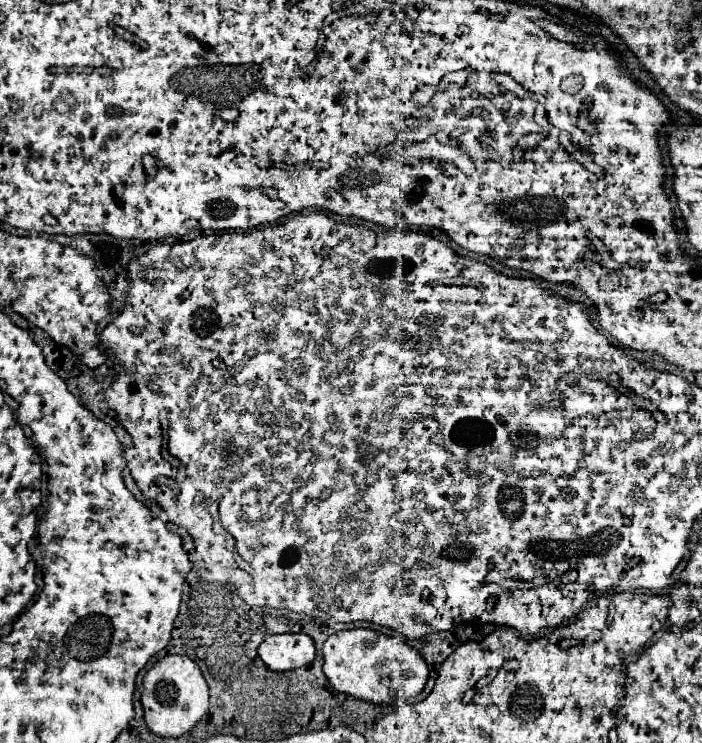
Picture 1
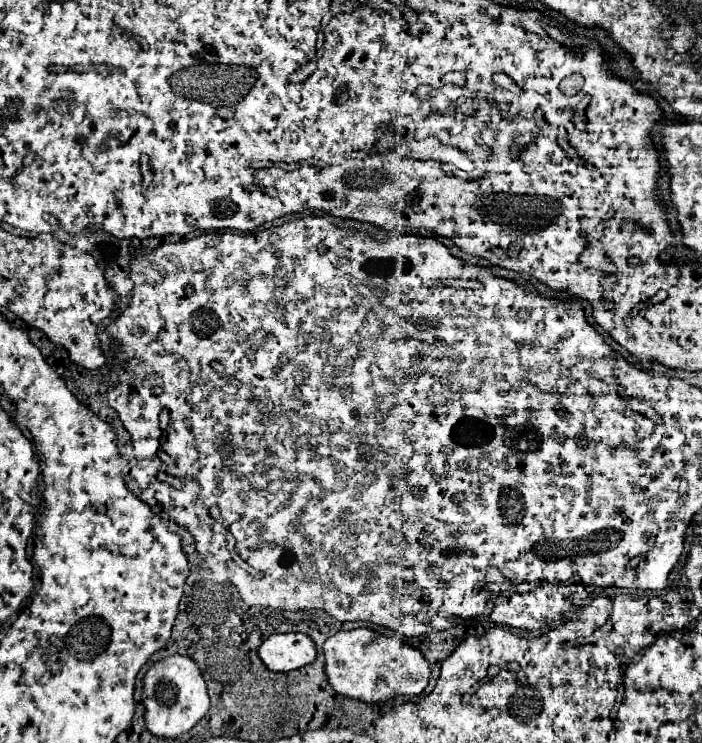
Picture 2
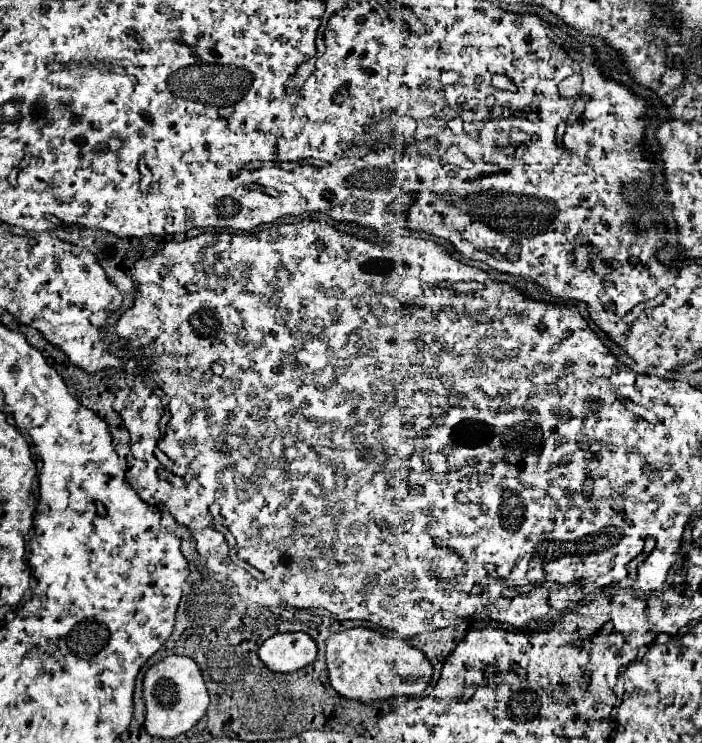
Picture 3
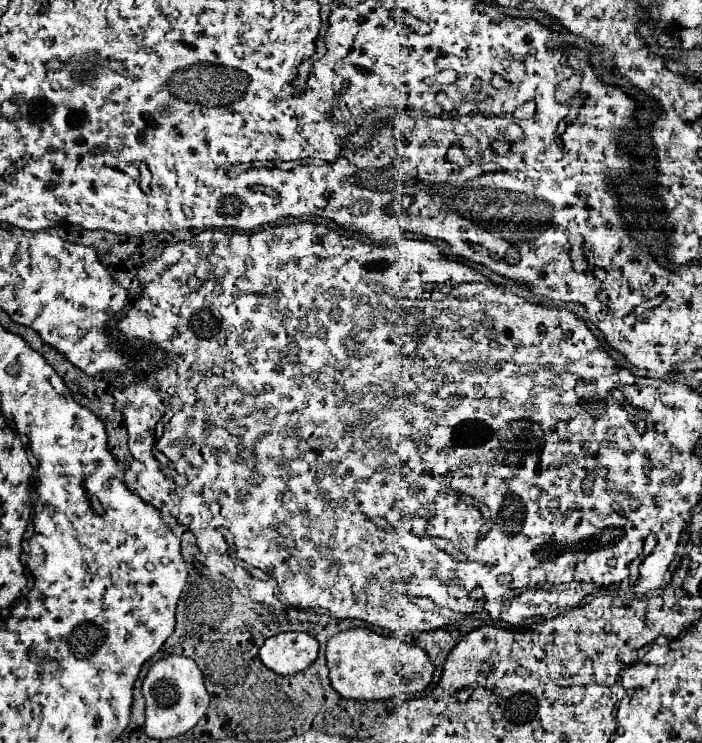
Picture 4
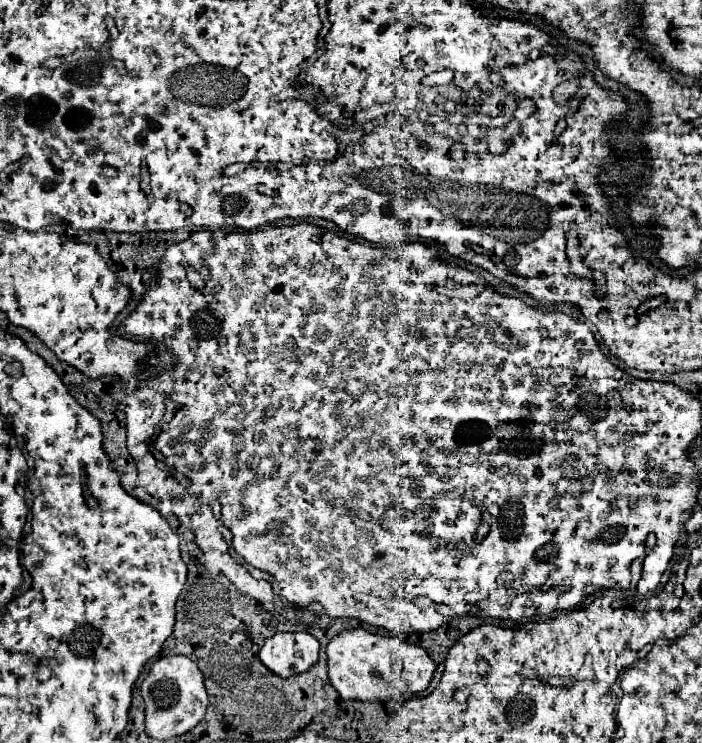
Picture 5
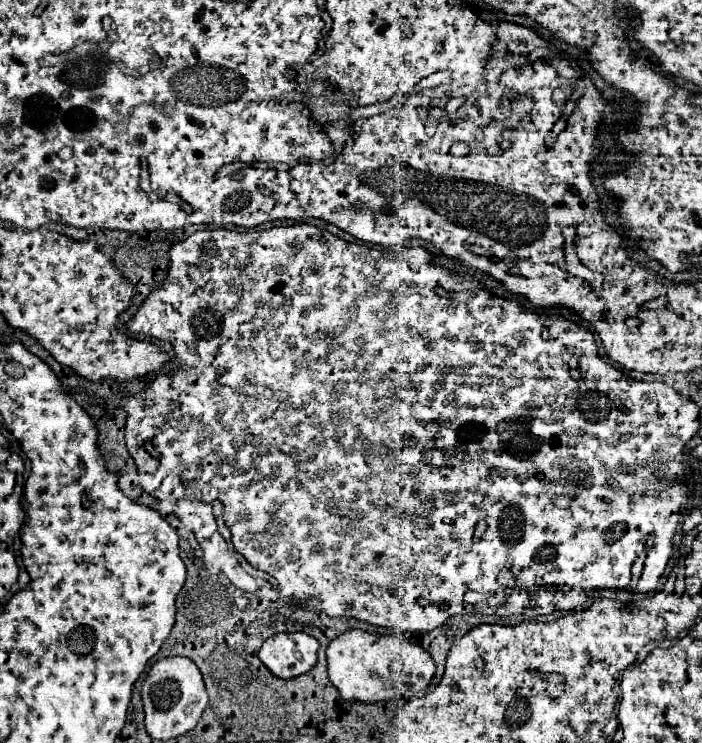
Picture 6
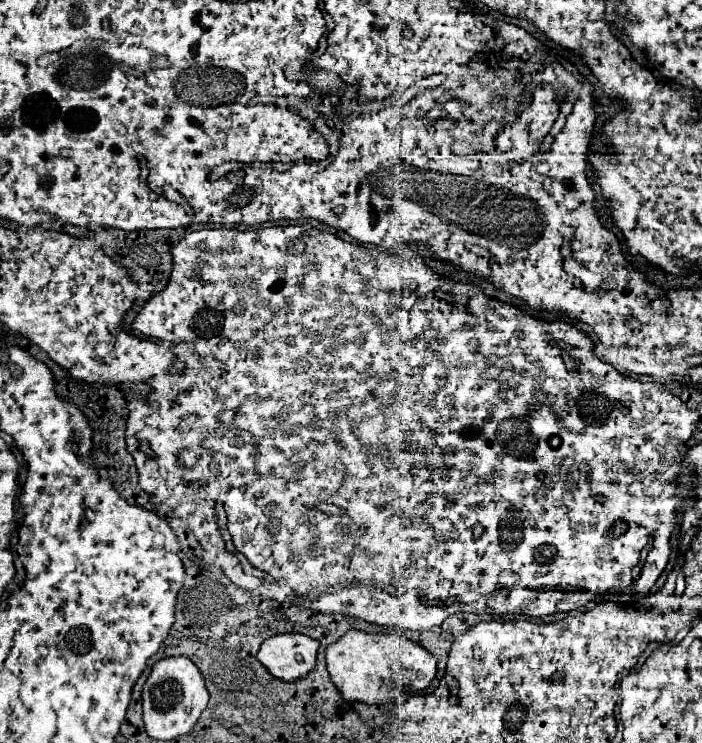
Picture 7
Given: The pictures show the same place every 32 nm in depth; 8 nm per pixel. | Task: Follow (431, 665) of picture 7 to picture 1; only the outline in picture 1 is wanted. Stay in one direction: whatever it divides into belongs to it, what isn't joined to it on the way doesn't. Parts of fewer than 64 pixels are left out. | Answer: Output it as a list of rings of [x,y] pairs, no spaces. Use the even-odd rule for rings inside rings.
[[[354,628],[332,634],[324,646],[324,674],[336,692],[372,704],[392,704],[420,694],[428,682],[428,664],[420,652],[398,636],[386,636],[370,628]]]

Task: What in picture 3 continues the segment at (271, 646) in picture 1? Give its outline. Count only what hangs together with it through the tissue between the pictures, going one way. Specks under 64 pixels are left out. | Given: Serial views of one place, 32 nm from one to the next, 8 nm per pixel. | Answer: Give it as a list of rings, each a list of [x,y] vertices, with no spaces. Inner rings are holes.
[[[286,632],[270,636],[258,650],[260,660],[272,670],[290,674],[306,668],[316,660],[318,646],[304,632]]]

